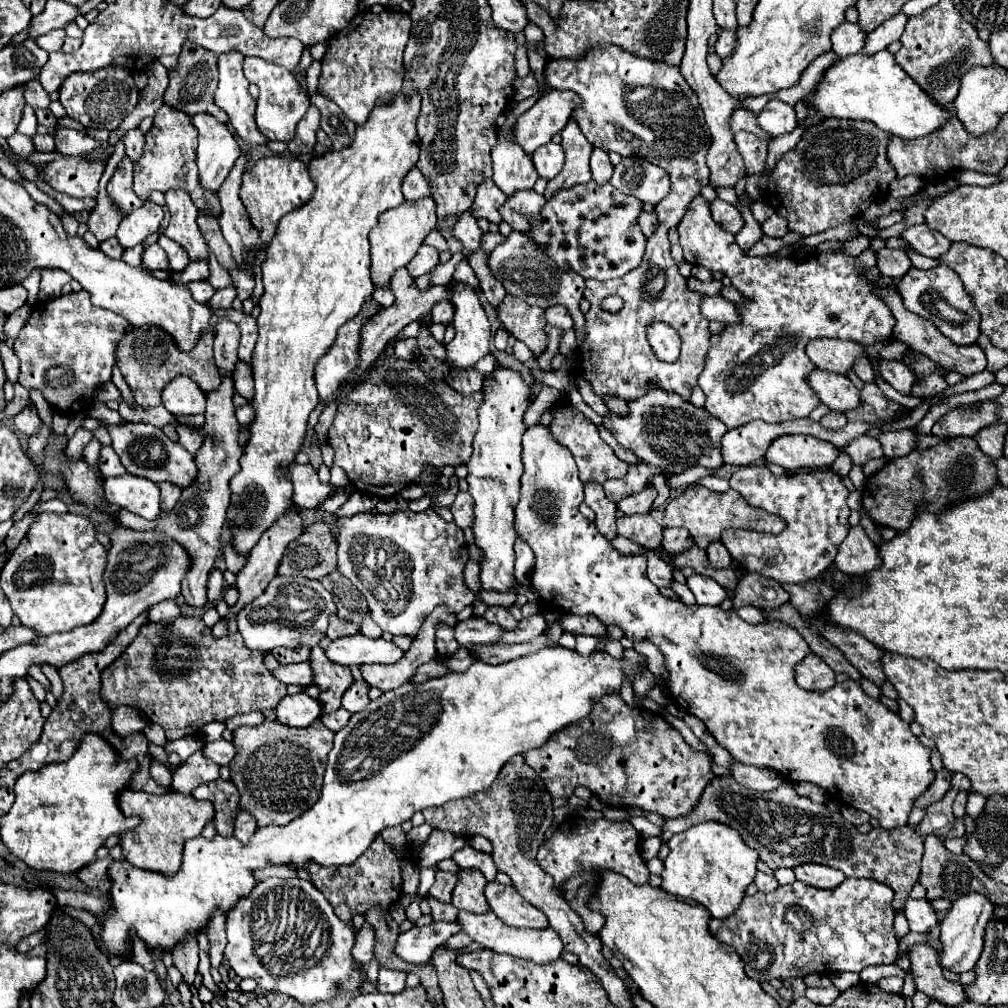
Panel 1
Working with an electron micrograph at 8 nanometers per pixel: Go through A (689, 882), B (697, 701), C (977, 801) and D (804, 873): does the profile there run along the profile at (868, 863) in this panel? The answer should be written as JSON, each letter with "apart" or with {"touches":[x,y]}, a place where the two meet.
{"A":{"touches":[726,825]},"B":{"touches":[893,829]},"C":"apart","D":{"touches":[823,864]}}

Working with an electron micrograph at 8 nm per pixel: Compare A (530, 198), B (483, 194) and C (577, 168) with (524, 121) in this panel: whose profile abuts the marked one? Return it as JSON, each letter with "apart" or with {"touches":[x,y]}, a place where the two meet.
{"A":"apart","B":"apart","C":{"touches":[564,126]}}

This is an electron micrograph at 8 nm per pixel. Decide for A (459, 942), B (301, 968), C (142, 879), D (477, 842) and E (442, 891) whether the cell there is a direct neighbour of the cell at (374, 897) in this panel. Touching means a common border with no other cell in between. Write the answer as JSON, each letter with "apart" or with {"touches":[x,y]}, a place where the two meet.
{"A":"apart","B":{"touches":[330,903]},"C":{"touches":[344,865]},"D":"apart","E":"apart"}

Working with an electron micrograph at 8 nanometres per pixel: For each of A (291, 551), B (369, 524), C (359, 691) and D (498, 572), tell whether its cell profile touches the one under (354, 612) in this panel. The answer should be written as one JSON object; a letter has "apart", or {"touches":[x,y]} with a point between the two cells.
{"A":{"touches":[326,575]},"B":{"touches":[355,587]},"C":"apart","D":"apart"}

